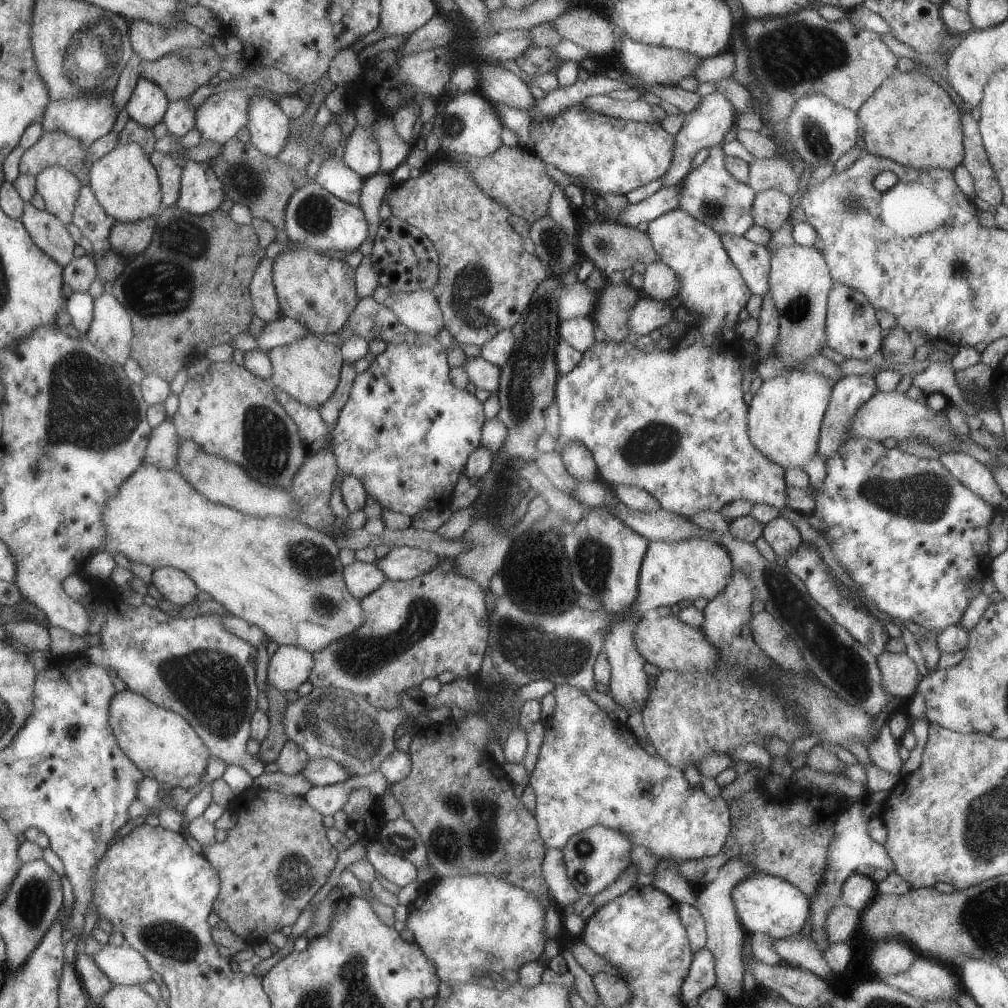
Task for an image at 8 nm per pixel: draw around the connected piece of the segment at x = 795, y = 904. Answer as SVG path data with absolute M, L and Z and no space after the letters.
M759 872L752 878L746 878L734 886L732 898L738 918L746 930L753 934L762 933L773 939L786 940L794 934L800 934L811 916L809 898L791 882L774 875Z

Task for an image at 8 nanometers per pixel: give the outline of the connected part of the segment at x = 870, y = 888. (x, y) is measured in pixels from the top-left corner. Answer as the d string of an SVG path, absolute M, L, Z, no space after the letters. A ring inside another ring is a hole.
M860 870L844 881L841 903L862 913L872 904L877 893L876 883Z

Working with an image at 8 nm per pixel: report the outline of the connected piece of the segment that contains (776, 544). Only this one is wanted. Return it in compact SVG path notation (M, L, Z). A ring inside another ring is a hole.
M779 516L763 525L763 537L777 556L792 556L803 542L799 530L792 521Z

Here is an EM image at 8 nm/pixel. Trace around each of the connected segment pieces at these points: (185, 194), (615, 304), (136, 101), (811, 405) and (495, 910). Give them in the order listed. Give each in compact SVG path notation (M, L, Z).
M201 160L181 162L180 196L174 206L194 216L204 216L220 209L220 204L226 198L224 186L214 174L214 170Z
M608 282L600 292L592 317L595 324L606 333L607 340L625 343L625 338L630 335L630 314L641 296L640 291L628 282Z
M140 77L126 105L126 112L140 126L152 129L164 120L169 104L169 98L160 86Z
M807 366L792 370L790 376L780 374L763 380L748 407L750 442L778 466L802 468L818 452L821 426L832 392L832 380Z
M466 874L466 876L452 876L452 878L450 878L450 876L442 879L435 878L432 882L428 882L427 885L421 888L416 899L408 907L409 915L405 923L406 929L413 933L414 942L420 946L420 950L426 954L426 958L434 964L434 970L436 970L438 978L450 987L456 986L456 984L477 983L480 976L491 976L497 979L505 970L517 971L520 970L524 964L540 961L549 939L546 927L544 926L546 923L546 920L544 920L545 910L542 908L542 904L538 902L538 898L534 898L534 896L532 896L530 892L526 892L524 888L518 888L518 886L514 886L514 884L510 884L510 882L506 882L504 878L494 876L494 874Z

